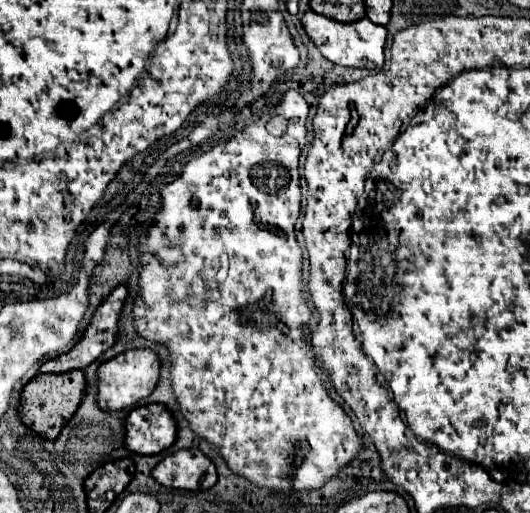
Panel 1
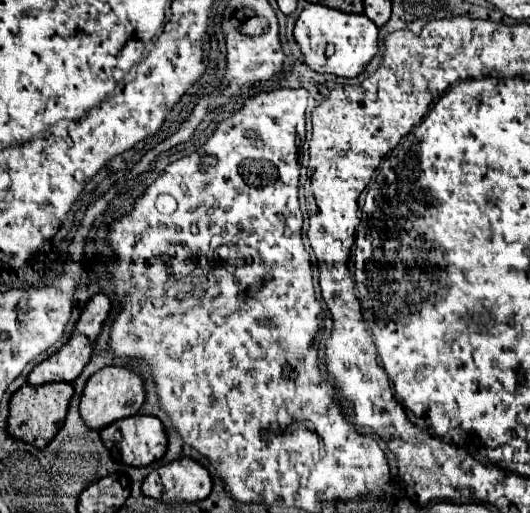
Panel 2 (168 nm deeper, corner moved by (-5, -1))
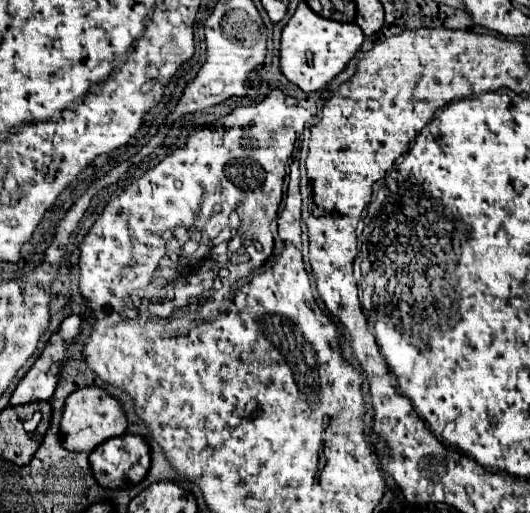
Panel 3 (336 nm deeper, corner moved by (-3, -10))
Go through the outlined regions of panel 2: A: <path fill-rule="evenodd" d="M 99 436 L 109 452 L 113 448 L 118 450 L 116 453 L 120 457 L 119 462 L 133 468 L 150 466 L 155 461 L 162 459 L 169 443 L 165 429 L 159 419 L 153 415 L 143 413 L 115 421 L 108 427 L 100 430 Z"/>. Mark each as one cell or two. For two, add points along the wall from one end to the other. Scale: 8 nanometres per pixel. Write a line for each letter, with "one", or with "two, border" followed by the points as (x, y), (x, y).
A: one

